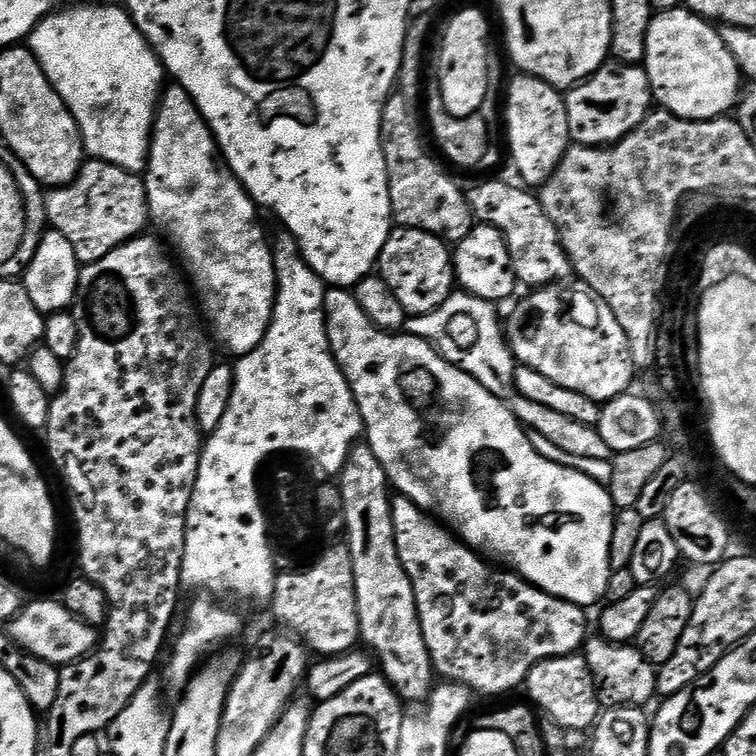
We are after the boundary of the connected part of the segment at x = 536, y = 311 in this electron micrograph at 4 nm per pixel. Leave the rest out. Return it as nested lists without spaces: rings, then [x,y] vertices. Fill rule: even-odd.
[[[583,283],[573,286],[572,301],[568,304],[568,316],[560,316],[556,309],[556,296],[564,292],[565,285],[549,284],[547,288],[537,288],[513,310],[506,318],[506,339],[508,348],[515,356],[517,365],[538,370],[538,374],[550,378],[550,382],[558,382],[558,386],[566,386],[566,390],[578,390],[578,394],[586,394],[586,398],[597,402],[607,402],[625,395],[638,375],[638,369],[630,354],[630,342],[626,342],[626,333],[618,326],[618,318],[614,318],[614,310],[594,290],[589,290]],[[524,316],[540,316],[536,325],[528,324],[524,328]]]

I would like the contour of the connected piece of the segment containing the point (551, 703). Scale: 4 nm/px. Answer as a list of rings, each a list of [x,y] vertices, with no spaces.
[[[582,654],[559,656],[538,662],[538,666],[530,670],[526,681],[527,688],[527,699],[541,713],[544,711],[543,715],[547,719],[558,722],[558,726],[562,726],[569,733],[587,733],[600,718],[602,705],[596,693],[594,678],[590,674],[590,666]]]

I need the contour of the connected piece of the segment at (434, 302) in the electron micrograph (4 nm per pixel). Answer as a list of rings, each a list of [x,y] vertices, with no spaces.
[[[396,226],[382,246],[378,275],[394,290],[409,317],[426,315],[438,310],[454,291],[454,256],[449,245],[434,234]]]

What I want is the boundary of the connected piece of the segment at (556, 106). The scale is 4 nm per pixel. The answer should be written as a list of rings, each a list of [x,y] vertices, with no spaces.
[[[516,74],[508,84],[508,109],[505,110],[504,116],[508,119],[508,148],[512,151],[512,164],[521,176],[519,179],[528,186],[545,184],[570,147],[570,126],[566,122],[566,106],[561,89],[533,76]]]

